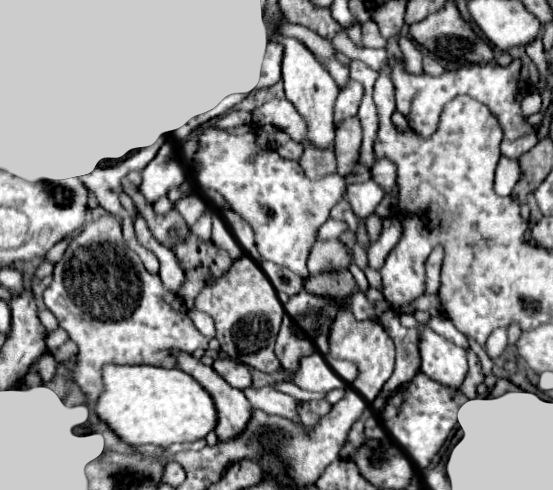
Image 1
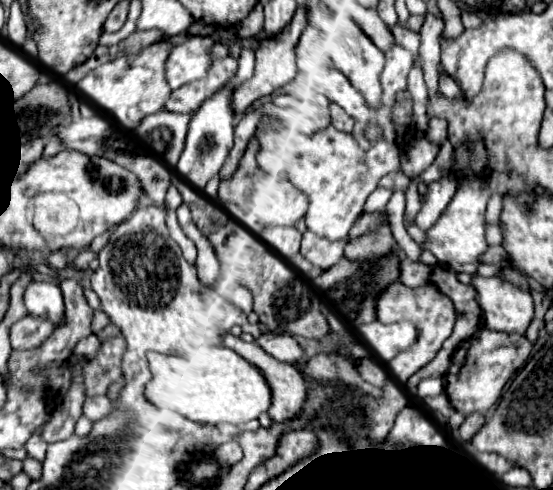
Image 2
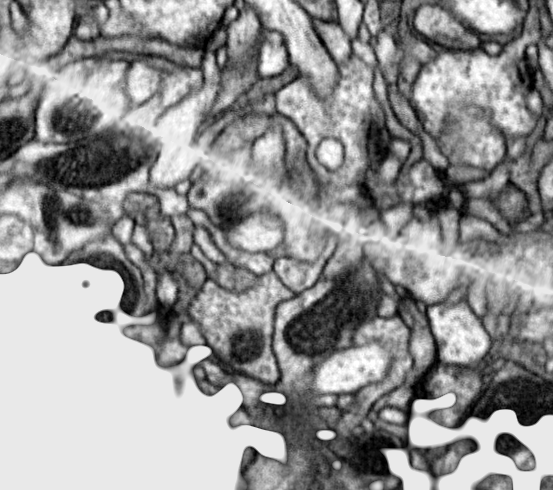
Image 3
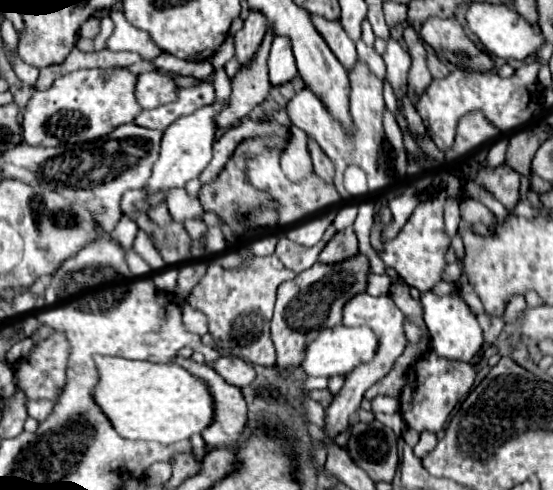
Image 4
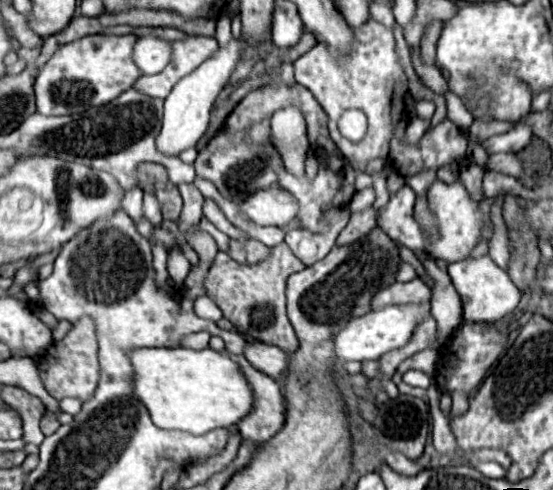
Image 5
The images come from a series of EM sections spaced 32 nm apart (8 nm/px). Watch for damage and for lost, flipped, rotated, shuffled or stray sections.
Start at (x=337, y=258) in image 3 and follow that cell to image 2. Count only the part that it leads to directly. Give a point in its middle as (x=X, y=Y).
(x=371, y=245)

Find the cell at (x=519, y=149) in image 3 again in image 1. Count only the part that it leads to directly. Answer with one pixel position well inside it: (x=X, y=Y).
(x=510, y=149)

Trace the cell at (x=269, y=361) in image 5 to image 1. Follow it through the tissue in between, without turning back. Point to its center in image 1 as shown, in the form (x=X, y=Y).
(x=237, y=374)

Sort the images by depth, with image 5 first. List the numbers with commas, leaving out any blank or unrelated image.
5, 3, 4, 2, 1

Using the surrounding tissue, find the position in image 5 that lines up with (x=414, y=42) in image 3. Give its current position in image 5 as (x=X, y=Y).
(x=436, y=0)

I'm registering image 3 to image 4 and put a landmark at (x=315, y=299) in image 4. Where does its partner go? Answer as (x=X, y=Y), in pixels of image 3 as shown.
(x=321, y=320)

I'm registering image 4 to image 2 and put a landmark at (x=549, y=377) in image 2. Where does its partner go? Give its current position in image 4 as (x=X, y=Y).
(x=493, y=409)

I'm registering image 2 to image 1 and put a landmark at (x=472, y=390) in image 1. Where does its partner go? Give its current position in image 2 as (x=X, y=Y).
(x=535, y=336)

